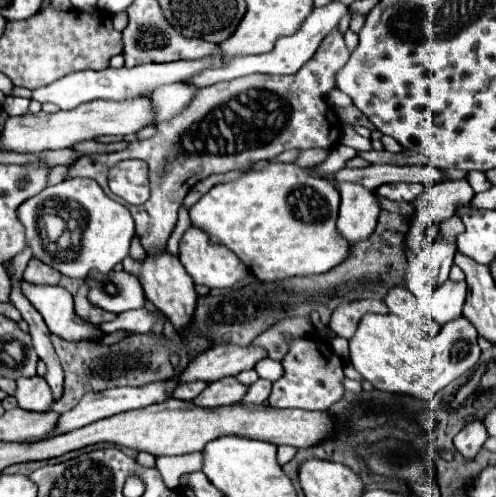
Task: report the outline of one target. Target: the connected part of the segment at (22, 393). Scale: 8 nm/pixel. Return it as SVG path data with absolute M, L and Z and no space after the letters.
M41 375L19 379L15 399L19 401L19 407L27 411L47 411L53 401L51 387Z

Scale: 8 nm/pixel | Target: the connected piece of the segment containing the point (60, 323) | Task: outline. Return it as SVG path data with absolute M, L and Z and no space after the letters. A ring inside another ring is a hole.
M23 283L21 289L33 307L41 313L53 335L73 343L99 339L103 335L99 327L75 315L73 295L63 287L35 287L31 283Z

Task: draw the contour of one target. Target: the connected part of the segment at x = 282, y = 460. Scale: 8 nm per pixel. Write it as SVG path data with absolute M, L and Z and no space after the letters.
M281 445L277 448L277 460L279 465L284 466L296 454L297 449L292 446Z

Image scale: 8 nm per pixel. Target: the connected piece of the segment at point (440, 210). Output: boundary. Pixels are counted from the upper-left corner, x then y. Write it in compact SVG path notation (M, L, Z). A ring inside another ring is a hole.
M461 179L461 181L441 181L433 187L427 187L419 199L413 201L417 209L417 221L411 223L411 229L405 237L403 249L405 257L411 257L413 253L421 251L421 243L425 239L427 225L431 223L441 223L443 219L455 215L457 207L463 207L473 199L473 189L471 185Z

